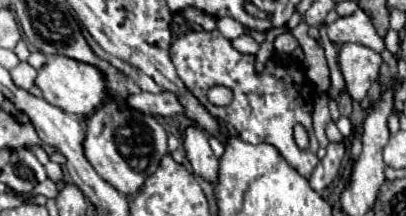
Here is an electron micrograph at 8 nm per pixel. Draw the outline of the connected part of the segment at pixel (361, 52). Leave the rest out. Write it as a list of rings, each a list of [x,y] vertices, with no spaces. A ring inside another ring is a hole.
[[[344,44],[338,62],[346,80],[348,94],[354,100],[362,100],[368,88],[380,76],[382,56],[362,44]]]

